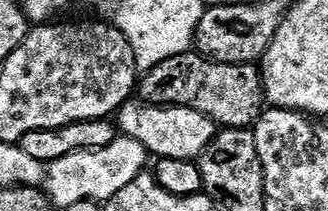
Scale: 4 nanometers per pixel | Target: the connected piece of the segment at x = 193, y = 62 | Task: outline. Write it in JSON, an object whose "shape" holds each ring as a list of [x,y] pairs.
{"shape":[[[198,52],[169,56],[138,79],[137,94],[149,106],[193,108],[215,121],[216,127],[246,130],[254,127],[265,109],[263,75],[258,65],[225,64]]]}

